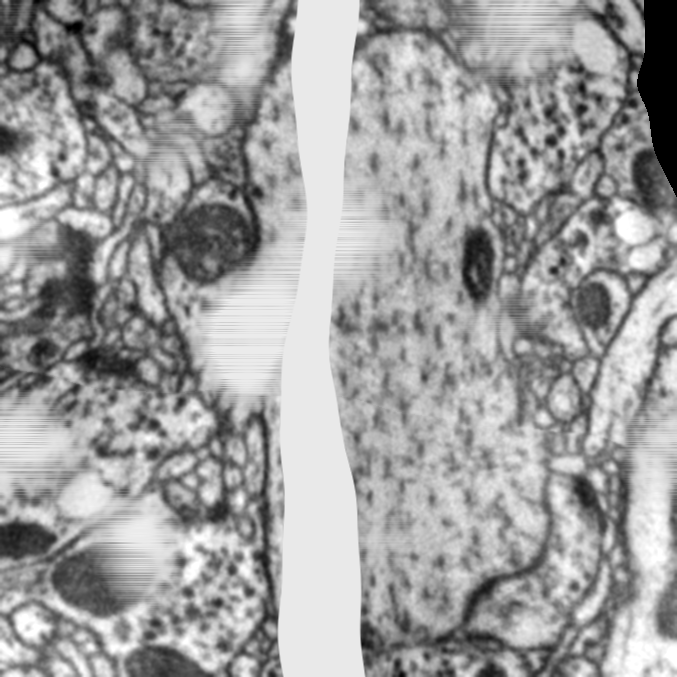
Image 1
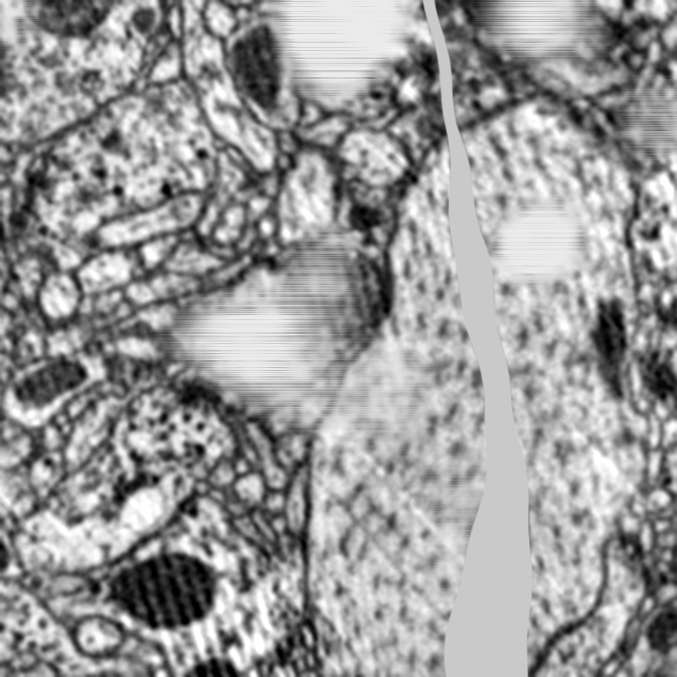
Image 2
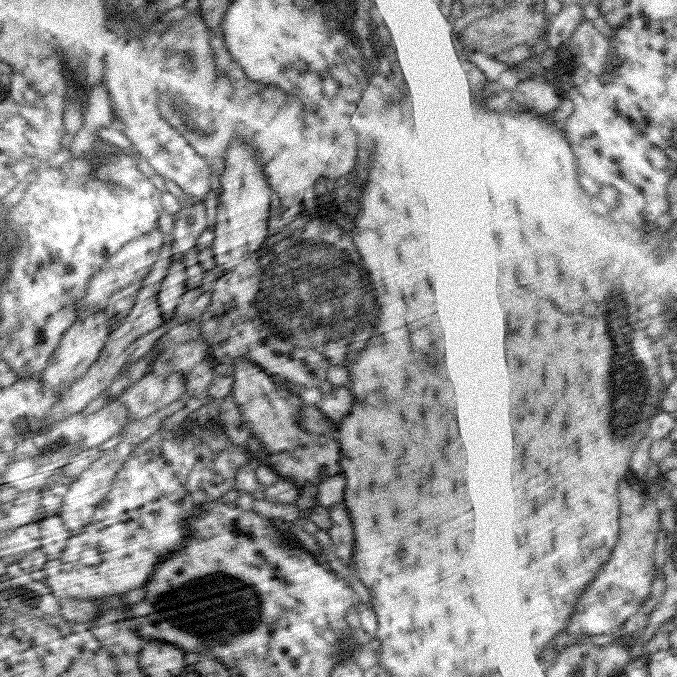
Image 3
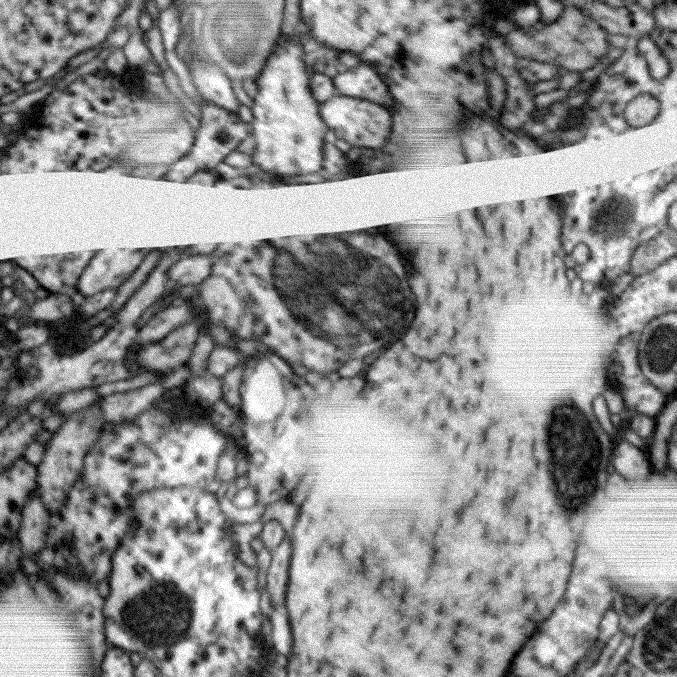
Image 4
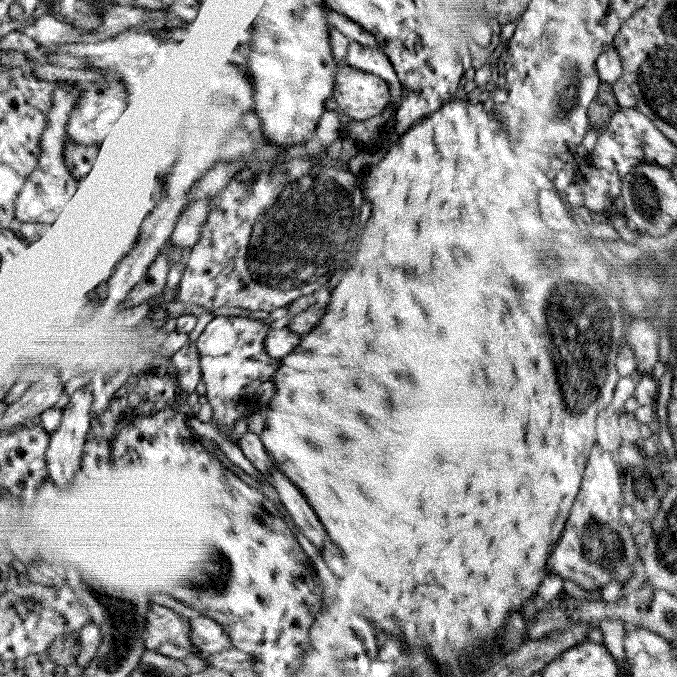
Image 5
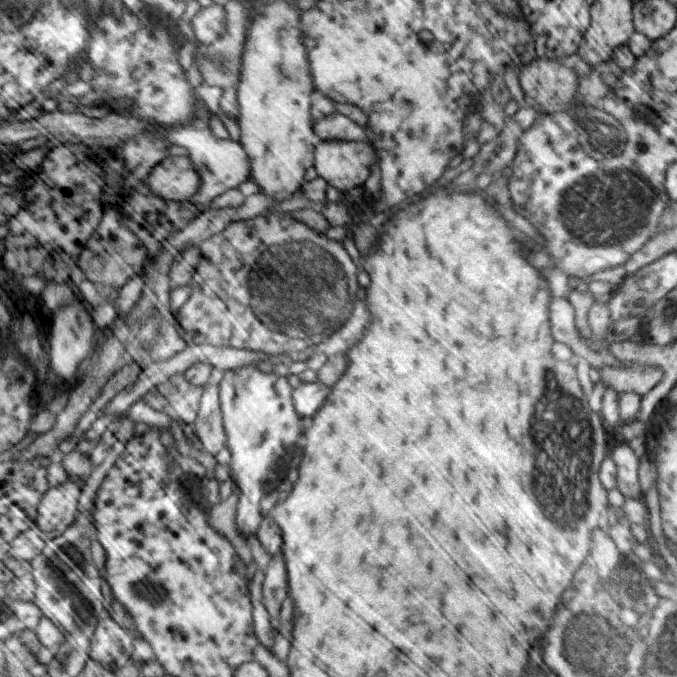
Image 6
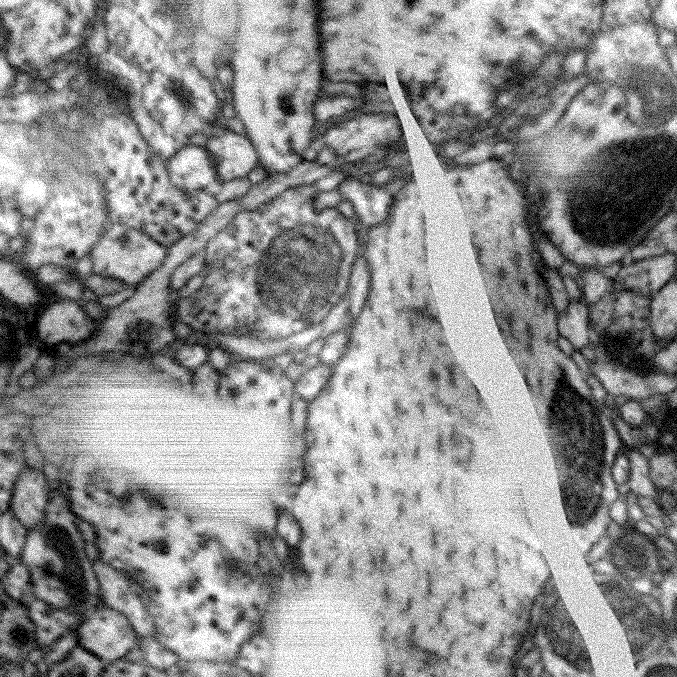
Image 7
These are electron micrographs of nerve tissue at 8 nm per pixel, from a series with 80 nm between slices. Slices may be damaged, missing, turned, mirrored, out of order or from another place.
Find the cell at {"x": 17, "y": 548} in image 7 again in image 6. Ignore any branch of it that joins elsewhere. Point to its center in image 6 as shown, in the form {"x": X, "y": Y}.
{"x": 28, "y": 546}

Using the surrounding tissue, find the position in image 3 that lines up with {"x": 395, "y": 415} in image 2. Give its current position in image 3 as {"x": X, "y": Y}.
{"x": 410, "y": 418}

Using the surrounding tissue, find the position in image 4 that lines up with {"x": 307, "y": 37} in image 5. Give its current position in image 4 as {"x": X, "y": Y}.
{"x": 296, "y": 81}

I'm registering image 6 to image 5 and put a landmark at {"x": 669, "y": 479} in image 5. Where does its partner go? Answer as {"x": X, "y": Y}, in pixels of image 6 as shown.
{"x": 665, "y": 594}

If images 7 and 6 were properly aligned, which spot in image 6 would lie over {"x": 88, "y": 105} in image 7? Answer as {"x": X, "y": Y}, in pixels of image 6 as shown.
{"x": 69, "y": 126}

